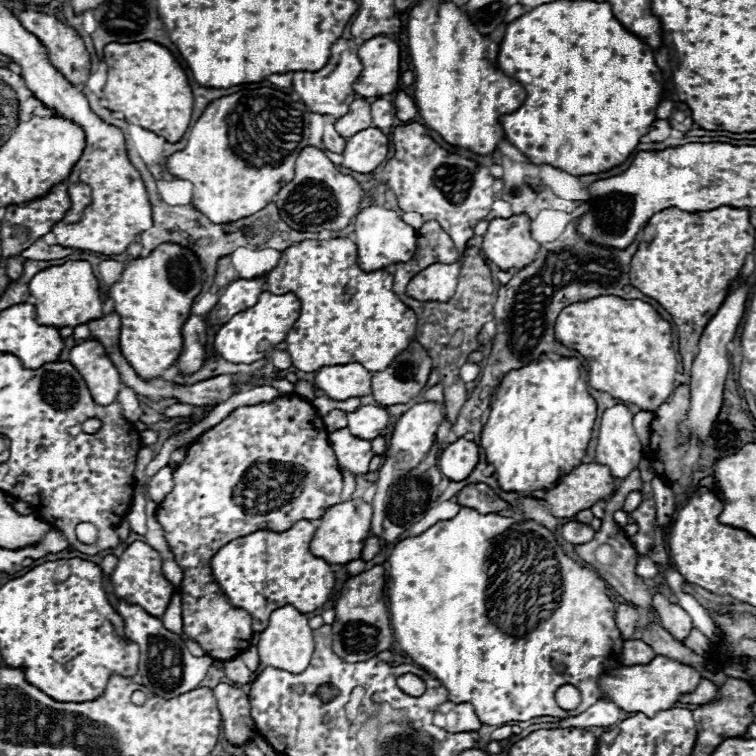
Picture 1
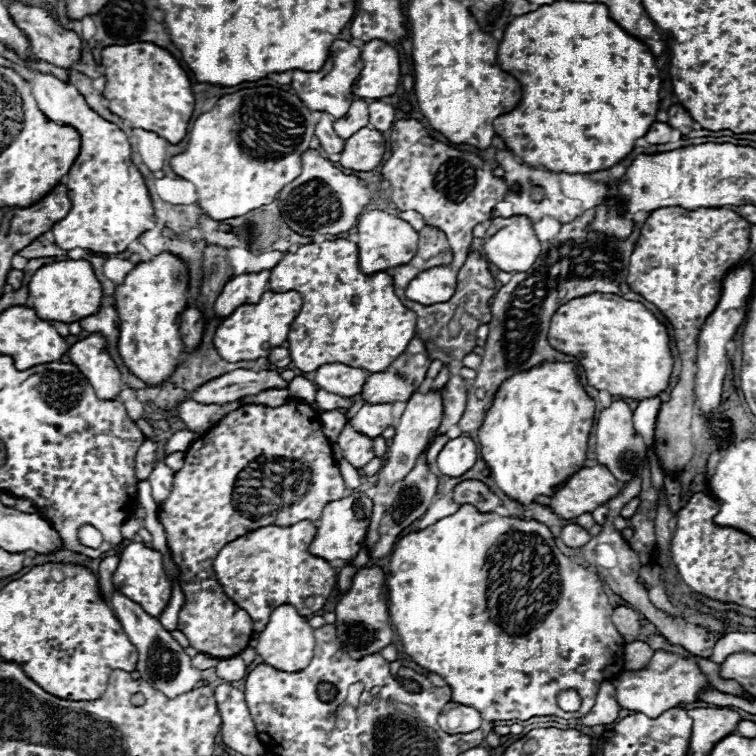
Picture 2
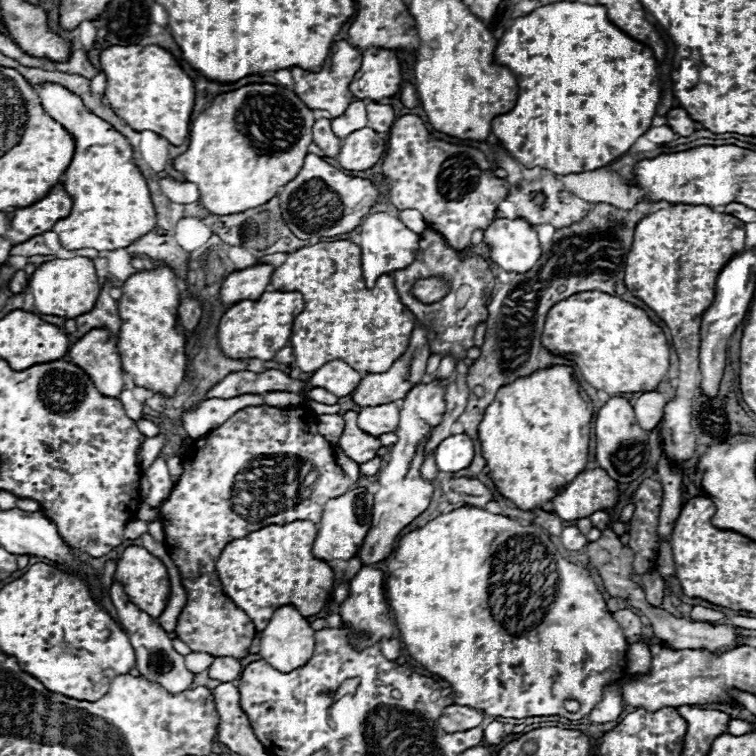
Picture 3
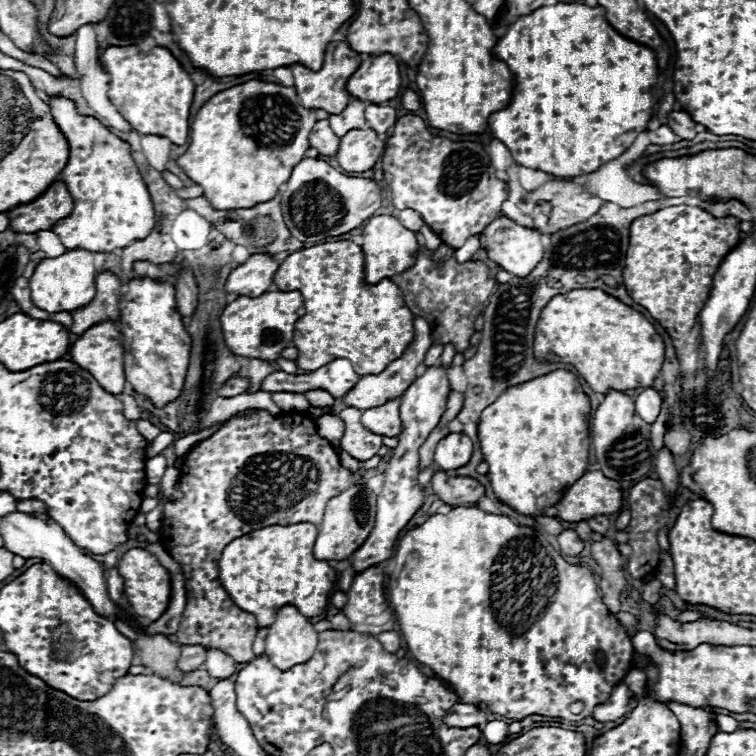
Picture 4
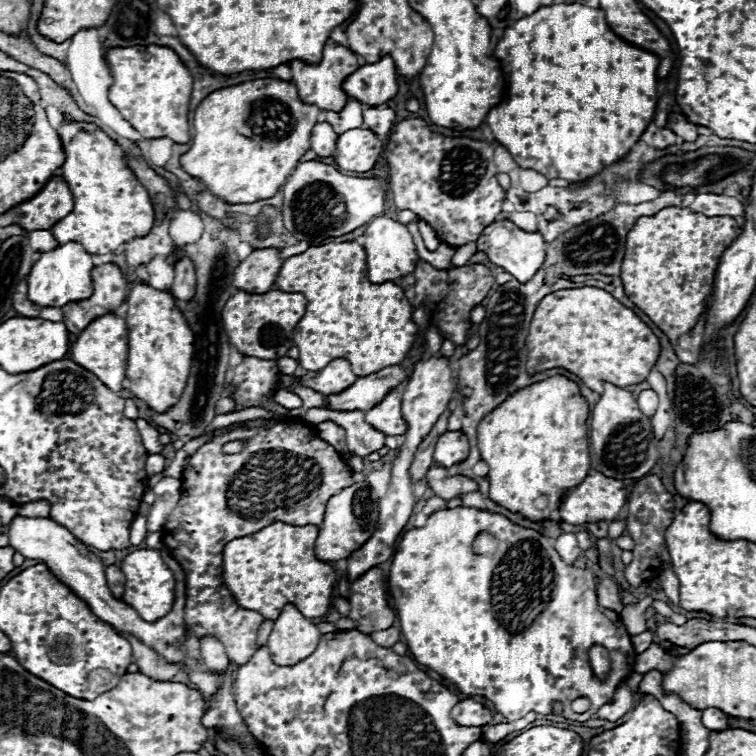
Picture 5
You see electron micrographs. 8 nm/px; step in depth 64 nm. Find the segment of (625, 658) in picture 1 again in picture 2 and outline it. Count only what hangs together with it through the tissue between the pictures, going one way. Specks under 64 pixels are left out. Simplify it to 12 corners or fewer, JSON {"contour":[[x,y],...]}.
{"contour":[[640,640],[624,646],[624,668],[640,670],[654,650]]}

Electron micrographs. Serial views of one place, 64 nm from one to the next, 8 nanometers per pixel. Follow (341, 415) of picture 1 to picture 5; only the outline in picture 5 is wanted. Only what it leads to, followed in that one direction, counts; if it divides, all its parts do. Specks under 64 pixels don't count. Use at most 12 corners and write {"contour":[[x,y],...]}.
{"contour":[[326,420],[316,424],[322,440],[348,452],[342,426]]}

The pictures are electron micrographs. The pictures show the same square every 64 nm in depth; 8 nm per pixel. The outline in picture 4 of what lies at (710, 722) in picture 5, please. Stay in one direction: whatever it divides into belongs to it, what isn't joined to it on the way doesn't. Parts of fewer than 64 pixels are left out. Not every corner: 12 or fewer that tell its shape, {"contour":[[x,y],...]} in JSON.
{"contour":[[716,712],[718,728],[722,732],[740,730],[740,722],[732,716]]}

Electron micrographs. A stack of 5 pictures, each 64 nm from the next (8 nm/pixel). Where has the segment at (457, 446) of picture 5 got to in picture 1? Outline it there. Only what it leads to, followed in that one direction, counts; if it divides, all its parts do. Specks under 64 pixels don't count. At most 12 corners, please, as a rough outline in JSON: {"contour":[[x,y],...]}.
{"contour":[[464,438],[446,446],[440,472],[466,480],[478,464],[478,446]]}

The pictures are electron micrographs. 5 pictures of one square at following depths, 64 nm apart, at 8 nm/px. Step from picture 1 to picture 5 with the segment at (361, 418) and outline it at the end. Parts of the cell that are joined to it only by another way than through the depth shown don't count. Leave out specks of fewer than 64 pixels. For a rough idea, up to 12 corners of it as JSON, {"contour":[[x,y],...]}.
{"contour":[[392,390],[364,420],[386,436],[406,432],[402,394]]}

